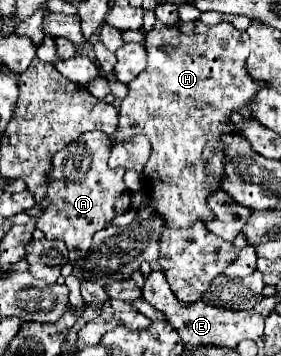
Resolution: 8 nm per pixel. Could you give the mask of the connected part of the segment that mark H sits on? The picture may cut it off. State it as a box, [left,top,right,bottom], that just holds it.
[118,19,262,303]

